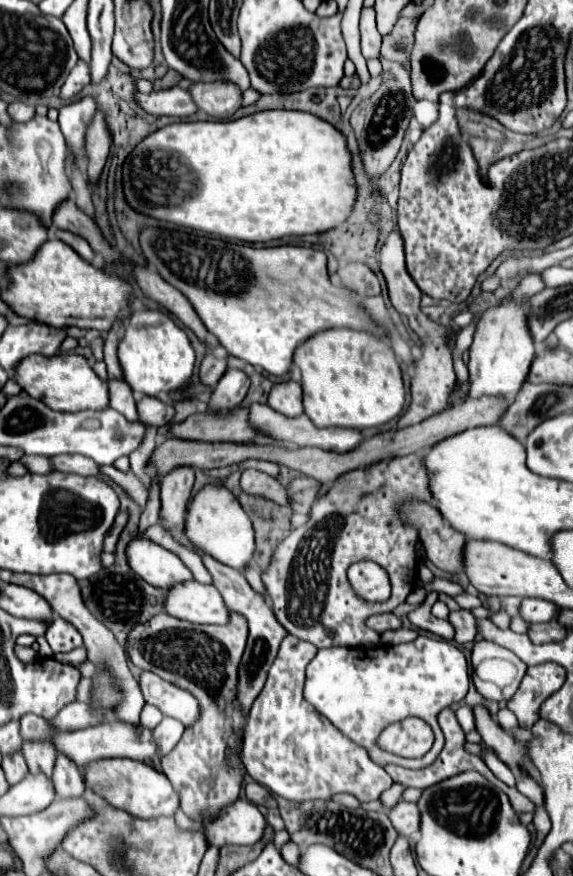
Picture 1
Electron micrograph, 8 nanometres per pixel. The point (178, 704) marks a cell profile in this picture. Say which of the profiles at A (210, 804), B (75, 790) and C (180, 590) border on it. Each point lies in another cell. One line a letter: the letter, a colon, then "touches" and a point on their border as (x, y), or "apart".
A: touches (178, 686)
B: apart
C: apart

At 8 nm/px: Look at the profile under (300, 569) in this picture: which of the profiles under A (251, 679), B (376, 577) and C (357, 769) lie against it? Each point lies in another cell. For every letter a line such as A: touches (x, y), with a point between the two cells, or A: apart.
A: touches (276, 617)
B: touches (360, 595)
C: touches (303, 640)

